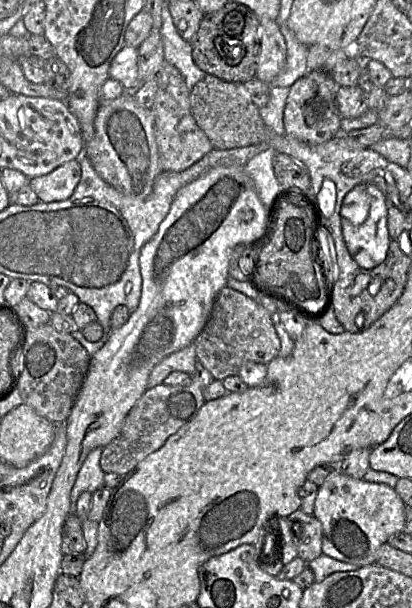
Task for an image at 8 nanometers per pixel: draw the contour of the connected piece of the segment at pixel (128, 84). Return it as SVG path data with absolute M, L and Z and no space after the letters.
M125 45L113 58L109 77L119 81L126 91L134 91L139 87L138 48Z

